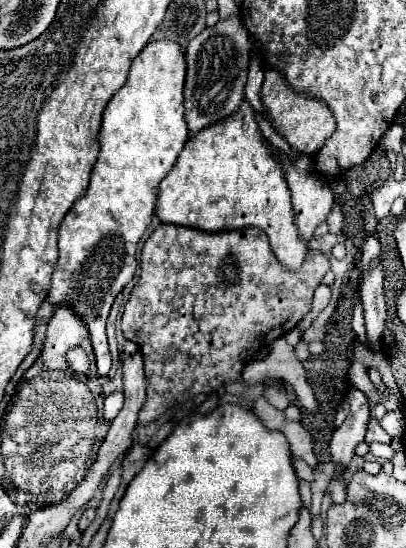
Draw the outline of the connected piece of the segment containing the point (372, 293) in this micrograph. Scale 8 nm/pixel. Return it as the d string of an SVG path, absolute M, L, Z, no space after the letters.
M371 266L371 270L361 282L361 296L363 296L363 306L365 306L365 330L367 330L369 348L379 350L387 315L381 268Z

